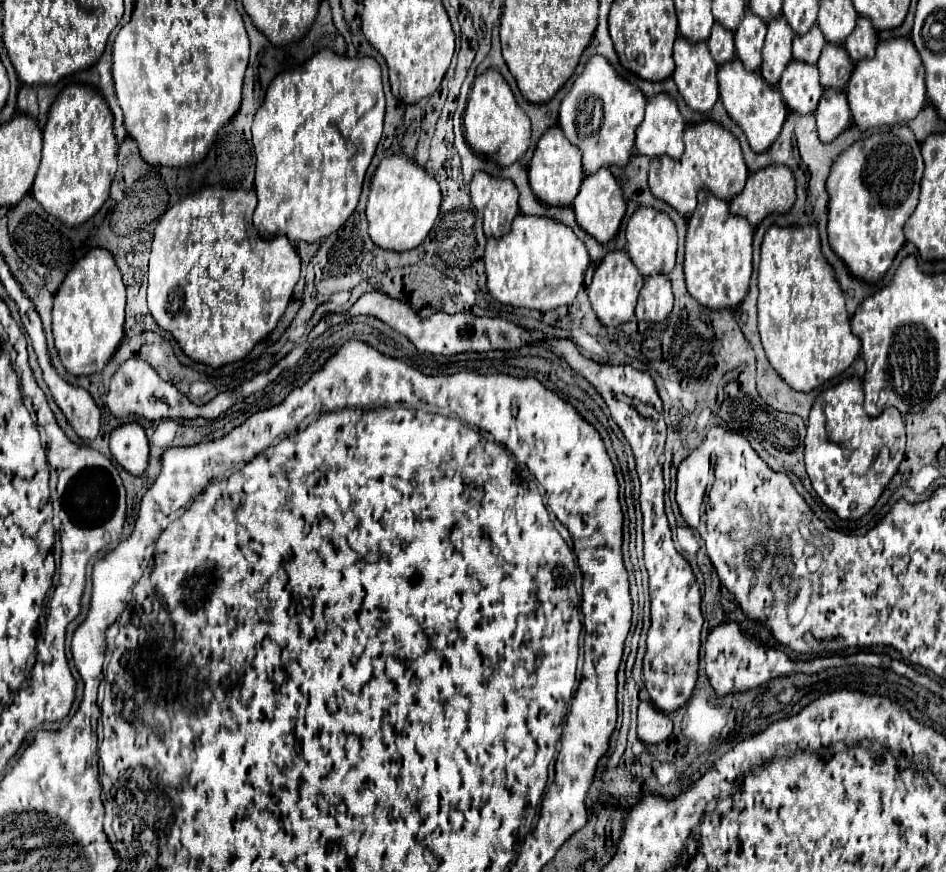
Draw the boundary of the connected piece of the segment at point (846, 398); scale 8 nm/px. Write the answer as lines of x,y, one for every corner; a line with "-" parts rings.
856,376
820,392
810,410
804,442
804,460
812,488
842,520
858,520
878,502
880,494
896,474
906,448
902,414
896,412
896,408
886,408
880,416
870,418
862,404
862,380

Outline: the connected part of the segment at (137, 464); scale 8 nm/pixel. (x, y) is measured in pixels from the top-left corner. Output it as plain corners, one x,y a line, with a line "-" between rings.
138,422
118,426
110,434
110,450
114,460
134,476
142,476
148,468
150,446
144,428

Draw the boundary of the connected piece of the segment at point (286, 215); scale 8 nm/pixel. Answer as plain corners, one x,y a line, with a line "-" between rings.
320,50
300,68
278,76
254,116
252,136
256,150
258,206
254,226
262,238
288,236
288,240
316,242
336,232
354,212
366,168
376,152
384,122
384,90
380,64
374,58
342,58
332,50

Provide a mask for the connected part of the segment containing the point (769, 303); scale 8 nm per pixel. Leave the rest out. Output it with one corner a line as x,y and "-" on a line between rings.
814,224
768,228
762,242
762,260
758,274
758,330
772,368
792,384
798,392
810,392
822,382
840,376
860,354
860,338
850,330
850,318
846,314
842,290
834,278
832,266
824,260
820,250
820,238

